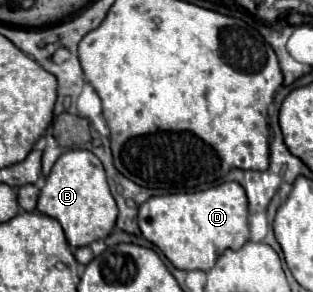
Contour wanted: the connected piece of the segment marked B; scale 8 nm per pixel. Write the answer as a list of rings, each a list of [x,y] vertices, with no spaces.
[[[72,149],[54,163],[52,173],[46,177],[46,185],[40,191],[36,211],[62,225],[72,249],[106,239],[114,231],[118,217],[118,207],[110,193],[104,167],[98,157],[86,149]]]

